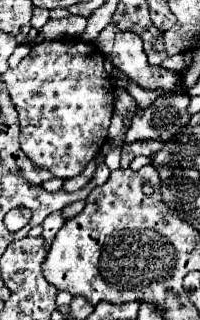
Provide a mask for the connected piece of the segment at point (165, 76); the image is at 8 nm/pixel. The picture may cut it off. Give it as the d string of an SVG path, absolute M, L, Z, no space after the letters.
M125 31L115 37L111 63L115 69L125 73L133 83L137 83L141 89L163 89L173 91L181 83L181 73L167 71L161 67L151 67L147 63L143 41L139 35Z

